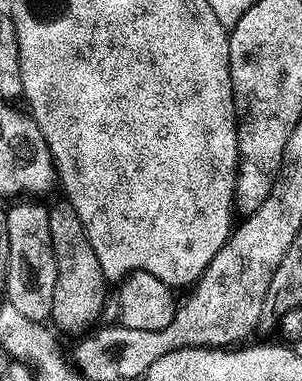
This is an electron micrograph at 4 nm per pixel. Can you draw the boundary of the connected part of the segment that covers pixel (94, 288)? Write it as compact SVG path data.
M60 201L60 204L51 206L49 210L49 234L52 235L54 256L57 259L51 322L59 332L62 330L82 335L97 324L95 321L104 307L108 282L75 208L67 201Z

